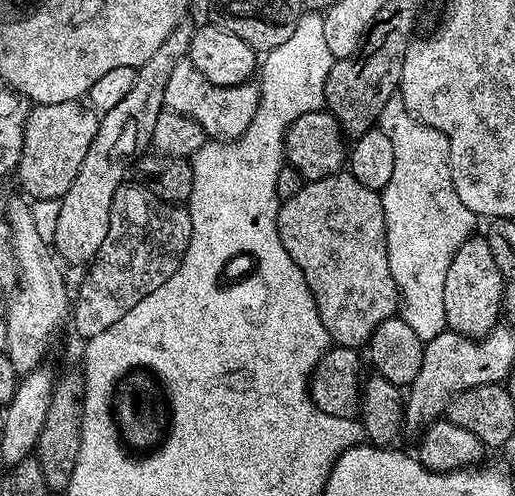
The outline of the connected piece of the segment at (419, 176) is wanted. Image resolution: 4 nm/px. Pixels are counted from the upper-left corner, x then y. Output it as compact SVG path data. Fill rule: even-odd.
M399 96L383 104L379 129L387 140L391 140L391 149L395 152L395 169L391 172L391 180L387 180L384 190L380 191L385 221L385 251L391 276L397 285L399 316L424 344L447 329L443 312L443 280L447 280L447 268L451 268L453 253L474 233L475 216L467 204L459 200L453 187L453 177L449 171L449 141L443 132L424 126L410 117Z

